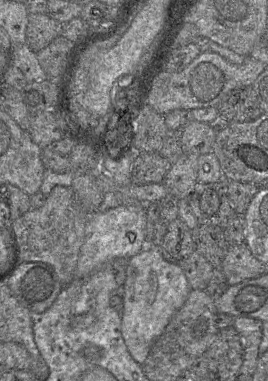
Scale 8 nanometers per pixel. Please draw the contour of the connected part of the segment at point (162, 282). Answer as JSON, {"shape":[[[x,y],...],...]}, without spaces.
{"shape":[[[146,246],[126,261],[126,278],[121,290],[123,296],[122,337],[134,361],[142,365],[154,342],[185,303],[191,287],[183,269],[163,258],[160,246]]]}

